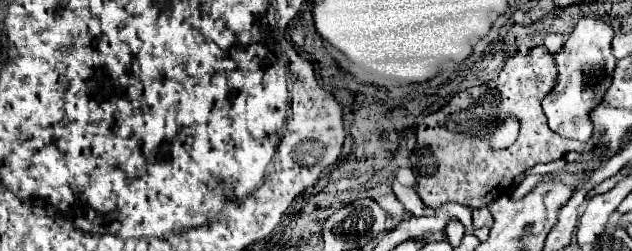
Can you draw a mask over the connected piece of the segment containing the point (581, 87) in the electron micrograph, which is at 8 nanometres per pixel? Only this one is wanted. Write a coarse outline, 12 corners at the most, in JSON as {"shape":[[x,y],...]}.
{"shape":[[578,19],[542,103],[554,133],[590,139],[616,67],[614,29]]}

